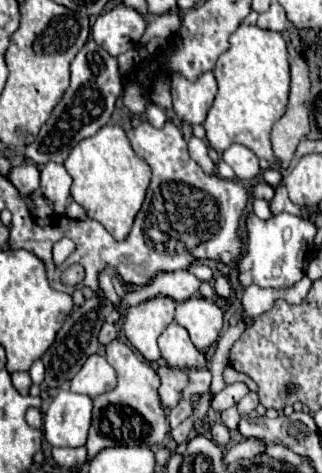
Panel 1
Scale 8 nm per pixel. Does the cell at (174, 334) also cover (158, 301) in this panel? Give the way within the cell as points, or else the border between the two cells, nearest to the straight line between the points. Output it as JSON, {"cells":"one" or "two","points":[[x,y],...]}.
{"cells":"two","points":[[162,362],[158,339],[165,331],[165,328],[174,321]]}

